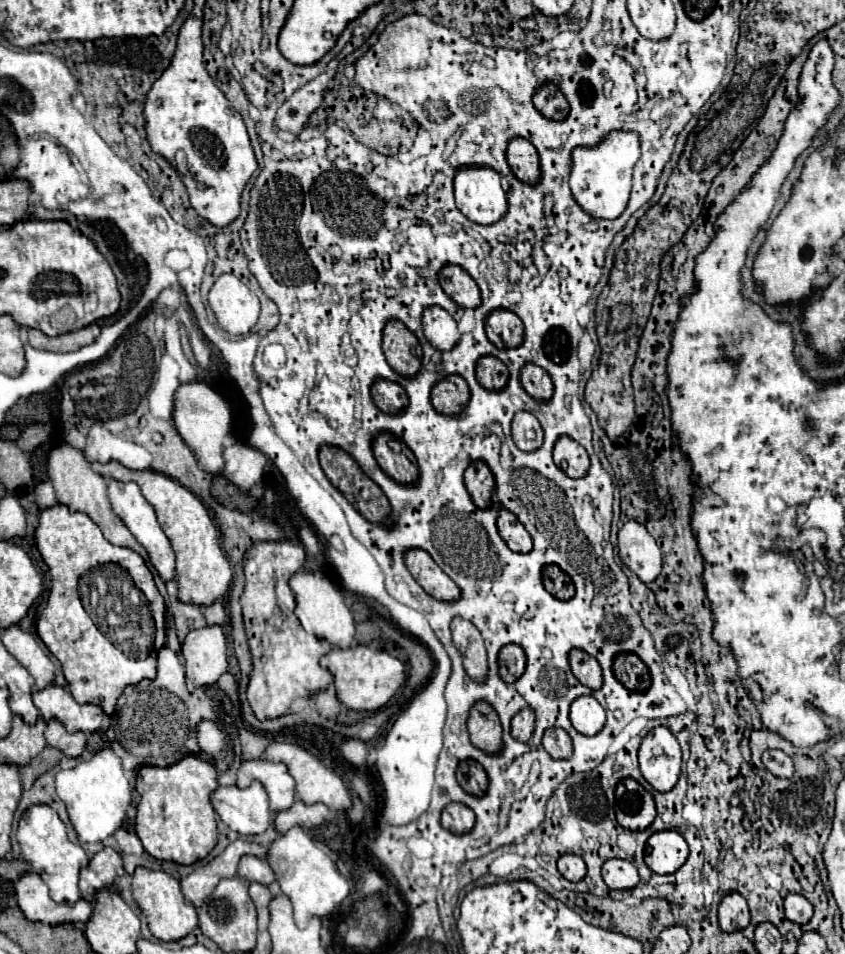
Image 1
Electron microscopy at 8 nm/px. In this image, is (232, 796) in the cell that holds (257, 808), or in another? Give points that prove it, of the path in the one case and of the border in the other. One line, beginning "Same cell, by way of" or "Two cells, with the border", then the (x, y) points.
Same cell, by way of (243, 806)

